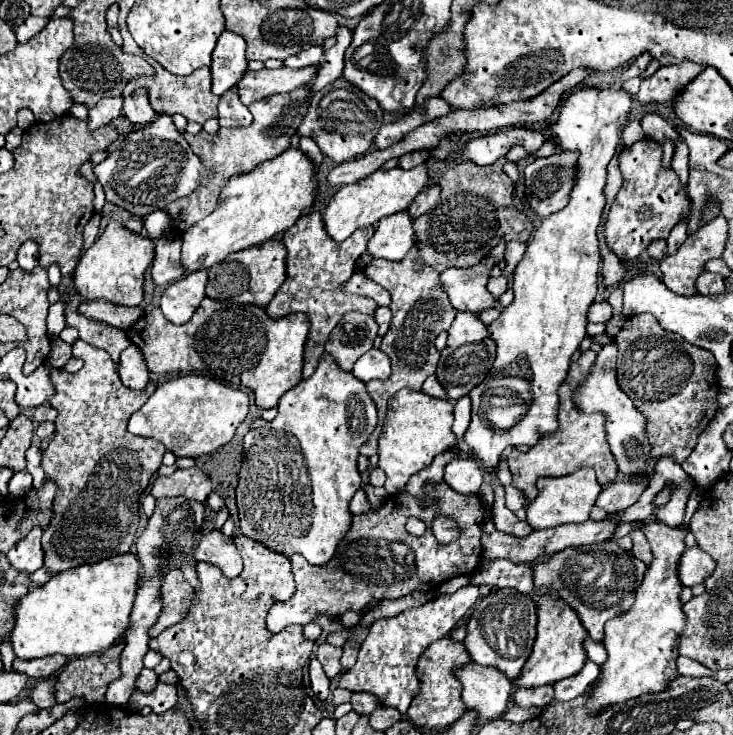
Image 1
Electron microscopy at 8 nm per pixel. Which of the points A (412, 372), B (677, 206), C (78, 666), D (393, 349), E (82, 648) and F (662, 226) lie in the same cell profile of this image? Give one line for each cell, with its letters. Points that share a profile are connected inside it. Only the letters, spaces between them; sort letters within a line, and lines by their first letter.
A D
B F
C
E

